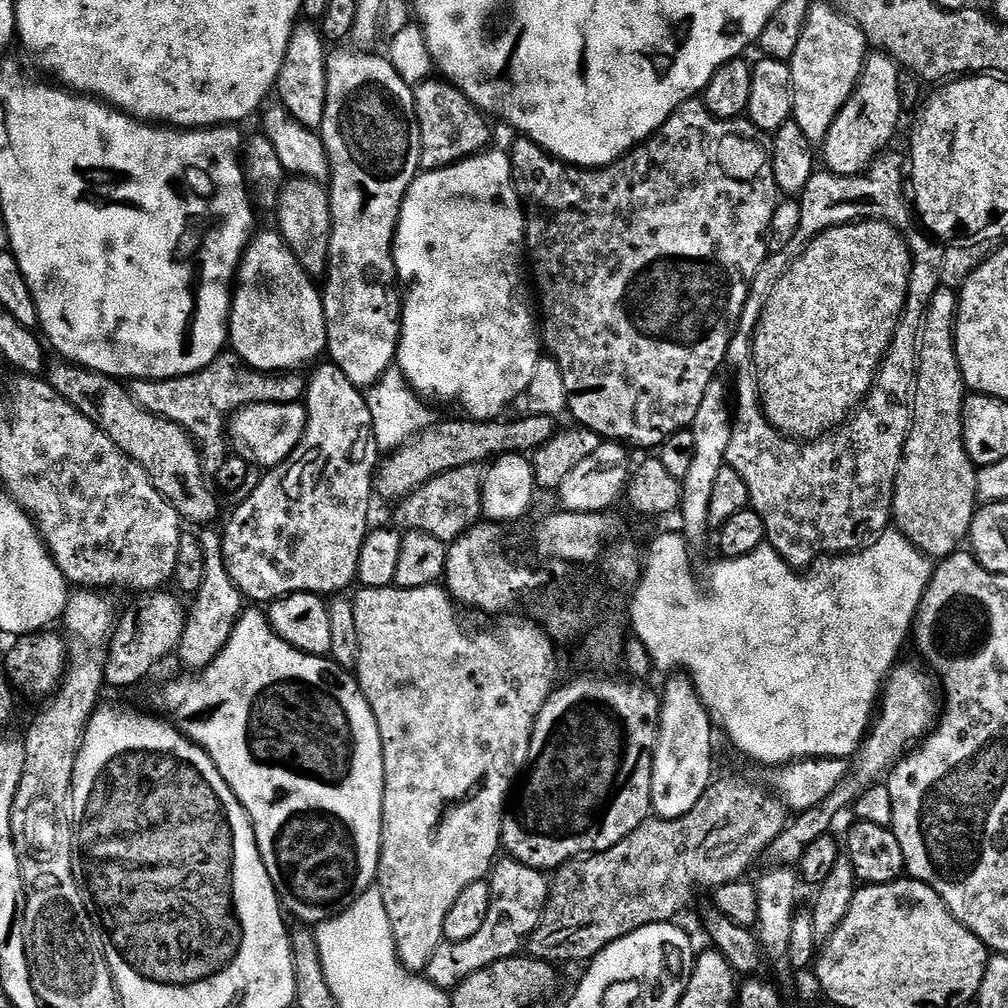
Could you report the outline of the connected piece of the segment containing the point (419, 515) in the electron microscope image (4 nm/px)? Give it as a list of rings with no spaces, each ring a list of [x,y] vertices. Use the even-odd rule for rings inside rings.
[[[479,465],[459,467],[447,471],[420,485],[413,493],[397,503],[394,520],[400,524],[401,531],[430,533],[445,544],[449,544],[463,535],[470,527],[470,522],[479,517],[480,489],[483,487],[483,469]]]

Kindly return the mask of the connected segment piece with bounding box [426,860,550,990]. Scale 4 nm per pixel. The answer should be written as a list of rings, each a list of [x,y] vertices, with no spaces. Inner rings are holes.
[[[512,860],[507,863],[499,863],[493,867],[488,888],[489,909],[474,938],[466,939],[460,944],[441,943],[435,954],[428,959],[426,977],[432,982],[433,989],[451,990],[477,970],[515,957],[523,942],[531,937],[537,927],[543,903],[548,898],[549,879],[539,869],[526,867]]]

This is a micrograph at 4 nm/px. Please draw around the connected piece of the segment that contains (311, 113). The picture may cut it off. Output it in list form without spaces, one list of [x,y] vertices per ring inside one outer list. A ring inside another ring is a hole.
[[[297,23],[293,27],[291,38],[284,51],[283,62],[279,66],[276,83],[274,85],[275,95],[278,94],[279,105],[286,109],[292,120],[299,126],[309,129],[319,129],[323,110],[326,105],[326,94],[324,91],[324,67],[326,51],[325,43],[319,29],[310,24]]]

